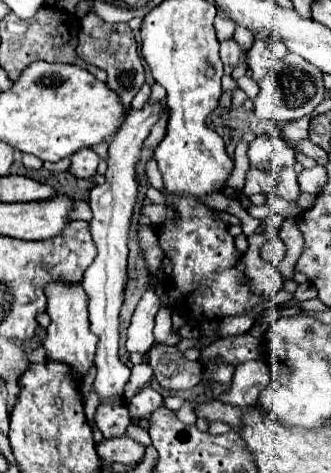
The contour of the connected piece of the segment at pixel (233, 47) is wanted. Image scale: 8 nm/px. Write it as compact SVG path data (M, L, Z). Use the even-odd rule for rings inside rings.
M233 38L223 40L221 42L221 60L225 60L225 64L231 68L237 68L239 64L247 66L247 52L241 50L241 46Z

